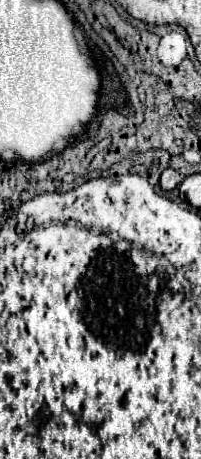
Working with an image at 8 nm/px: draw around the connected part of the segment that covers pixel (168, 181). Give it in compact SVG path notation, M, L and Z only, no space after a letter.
M166 169L166 171L162 173L162 177L160 177L160 187L162 187L164 191L172 191L172 189L178 187L182 181L184 181L184 175L182 175L182 173L178 173L176 169Z

